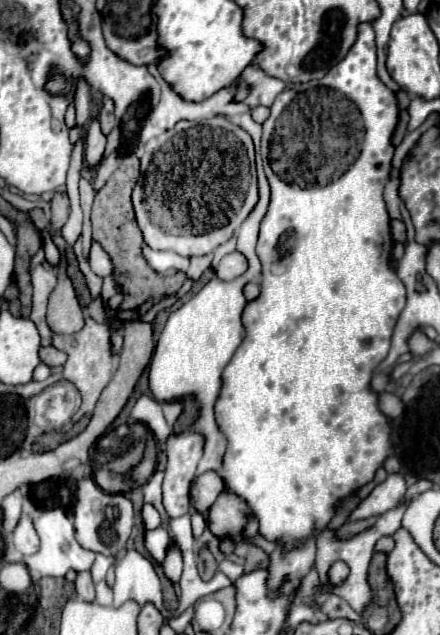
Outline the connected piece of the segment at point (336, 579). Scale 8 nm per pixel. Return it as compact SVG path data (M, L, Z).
M335 562L331 568L329 568L329 584L335 588L339 586L341 582L345 582L345 578L349 576L349 566L345 566L345 562Z

